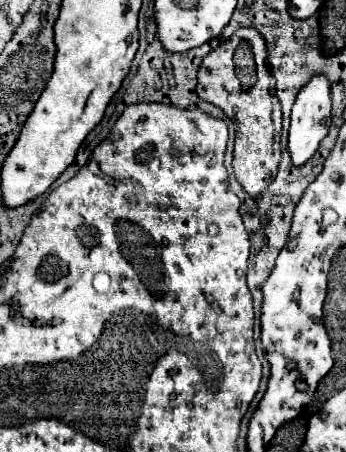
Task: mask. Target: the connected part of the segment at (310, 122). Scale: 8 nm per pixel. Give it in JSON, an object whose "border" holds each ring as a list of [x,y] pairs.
{"border":[[[312,74],[310,82],[298,92],[296,102],[292,106],[292,120],[290,120],[290,138],[288,138],[288,150],[292,156],[294,166],[304,164],[312,158],[312,154],[318,150],[320,140],[328,134],[330,126],[330,82],[326,74]]]}

